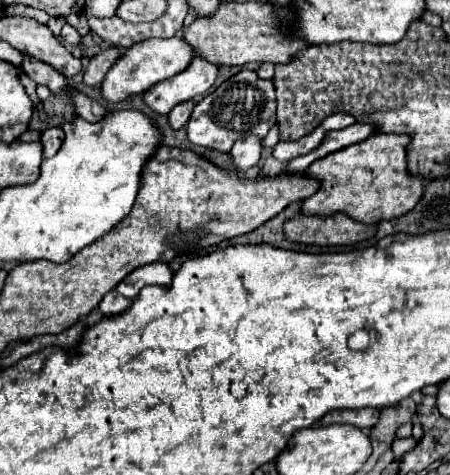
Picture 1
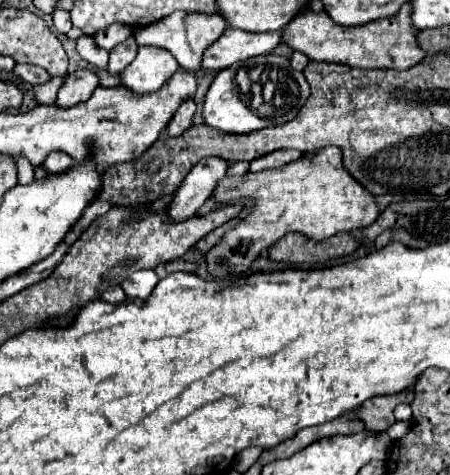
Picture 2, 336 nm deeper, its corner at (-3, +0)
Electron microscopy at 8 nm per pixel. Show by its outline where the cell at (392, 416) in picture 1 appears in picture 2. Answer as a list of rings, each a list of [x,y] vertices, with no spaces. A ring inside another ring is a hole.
[[[413,389],[395,393],[395,395],[373,397],[373,399],[365,401],[355,413],[359,415],[359,419],[365,421],[365,429],[367,429],[367,431],[381,433],[381,431],[387,431],[387,429],[395,423],[393,409],[395,409],[397,405],[401,405],[401,403],[411,405],[411,403],[413,403],[413,397],[415,397],[415,391],[413,391]]]

